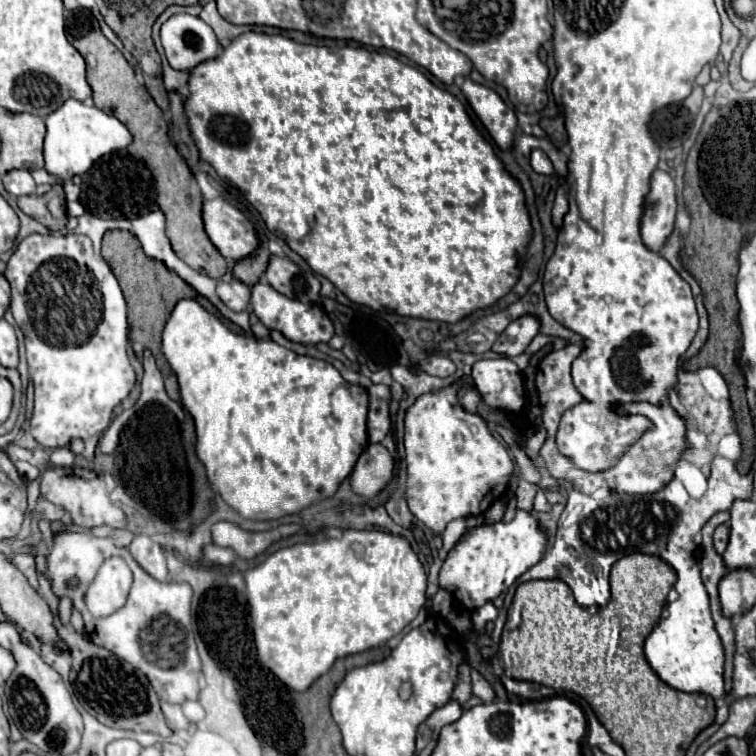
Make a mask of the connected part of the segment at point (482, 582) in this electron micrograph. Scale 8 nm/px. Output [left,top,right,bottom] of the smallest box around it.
[439,509,547,609]

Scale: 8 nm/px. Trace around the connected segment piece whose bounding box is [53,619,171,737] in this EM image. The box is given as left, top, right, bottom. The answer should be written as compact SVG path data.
M53 619L53 625L55 625L59 639L65 641L67 649L75 651L71 653L69 681L73 685L75 697L93 717L97 717L101 723L115 727L115 729L153 731L163 737L171 735L171 729L167 727L163 711L161 711L159 697L153 691L149 679L141 671L137 671L135 667L127 663L127 673L125 673L125 661L115 657L111 651L105 651L103 647L93 645L89 639L85 639L83 635L77 635L71 629L65 629L63 625L57 623L57 619Z

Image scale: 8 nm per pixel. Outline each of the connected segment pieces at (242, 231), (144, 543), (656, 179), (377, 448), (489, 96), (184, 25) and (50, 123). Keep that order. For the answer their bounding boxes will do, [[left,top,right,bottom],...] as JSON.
[[203,199,261,261],[129,535,167,581],[641,169,675,253],[351,445,393,497],[461,79,517,151],[161,13,221,71],[45,99,133,181]]

